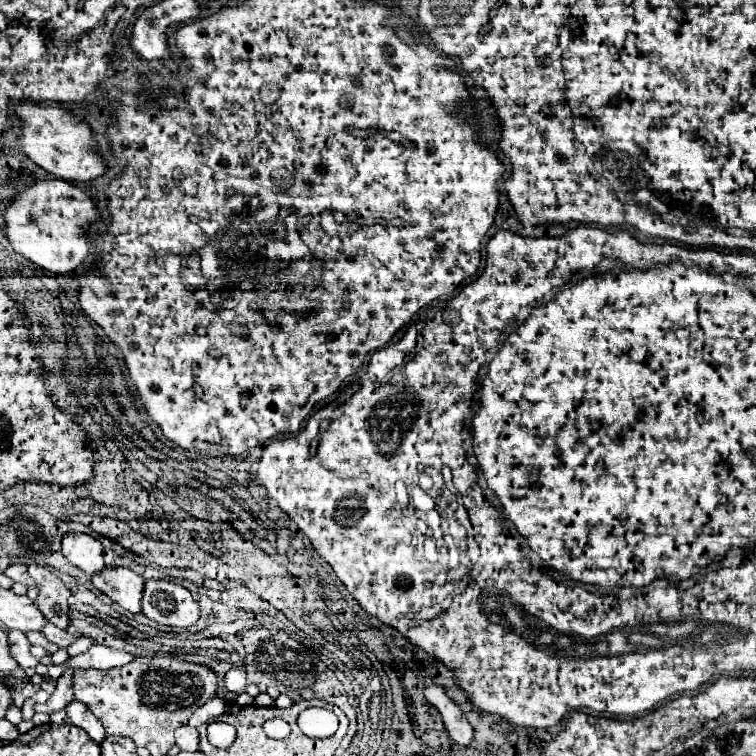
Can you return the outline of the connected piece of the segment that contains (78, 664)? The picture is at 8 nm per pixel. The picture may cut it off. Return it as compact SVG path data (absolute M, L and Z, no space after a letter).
M92 645L86 653L80 653L76 657L68 657L62 665L48 663L48 675L58 679L66 671L80 671L80 669L110 669L110 667L122 667L124 663L136 659L130 653L116 651L104 645Z

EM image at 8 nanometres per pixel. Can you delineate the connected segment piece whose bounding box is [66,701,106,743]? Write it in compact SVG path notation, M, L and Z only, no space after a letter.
M72 701L72 703L66 707L66 713L68 713L70 723L82 727L82 729L84 729L96 743L102 743L102 741L106 739L106 733L104 733L102 723L92 715L90 709L82 707L82 703Z

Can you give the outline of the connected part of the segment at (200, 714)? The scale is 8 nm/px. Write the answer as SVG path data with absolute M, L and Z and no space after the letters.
M214 697L212 701L204 703L204 705L190 717L188 723L190 723L192 727L200 727L202 723L210 723L210 721L218 719L218 717L224 715L224 713L226 713L226 701L220 699L220 697Z

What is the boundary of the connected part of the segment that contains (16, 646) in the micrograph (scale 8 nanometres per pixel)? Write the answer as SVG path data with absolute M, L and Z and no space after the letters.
M8 631L8 645L10 645L10 655L18 661L22 669L38 665L38 659L30 655L30 643L22 631Z

